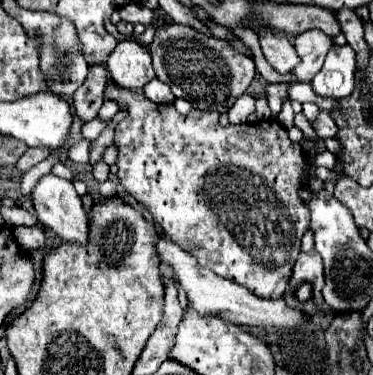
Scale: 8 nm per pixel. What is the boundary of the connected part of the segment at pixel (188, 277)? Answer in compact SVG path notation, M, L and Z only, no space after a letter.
M159 234L157 252L159 252L161 262L165 262L173 270L173 274L177 276L181 288L187 292L189 306L197 314L203 314L203 316L209 314L209 318L217 316L223 322L231 322L231 324L275 326L275 328L293 328L293 326L299 326L299 324L305 322L305 318L297 310L289 308L285 304L285 300L265 300L265 298L259 298L259 296L251 294L247 288L243 288L241 284L235 284L235 282L231 282L227 278L219 278L211 270L203 268L189 252L185 252L177 242L173 242L165 234Z

